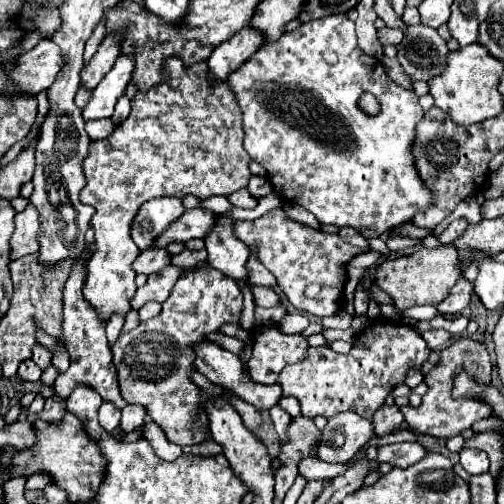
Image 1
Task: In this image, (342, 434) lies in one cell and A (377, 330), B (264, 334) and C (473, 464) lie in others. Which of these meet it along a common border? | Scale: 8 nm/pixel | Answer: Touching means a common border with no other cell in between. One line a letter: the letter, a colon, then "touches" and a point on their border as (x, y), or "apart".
A: touches (351, 411)
B: apart
C: apart

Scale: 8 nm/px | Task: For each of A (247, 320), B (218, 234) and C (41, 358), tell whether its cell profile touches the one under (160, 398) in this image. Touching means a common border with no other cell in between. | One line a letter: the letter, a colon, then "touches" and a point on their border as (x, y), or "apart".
A: touches (242, 303)
B: touches (222, 273)
C: apart

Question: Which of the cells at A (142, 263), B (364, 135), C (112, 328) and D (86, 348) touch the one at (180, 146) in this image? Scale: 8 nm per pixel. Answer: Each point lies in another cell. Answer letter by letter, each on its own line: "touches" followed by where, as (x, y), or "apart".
A: touches (132, 263)
B: touches (241, 119)
C: touches (114, 314)
D: touches (84, 285)

